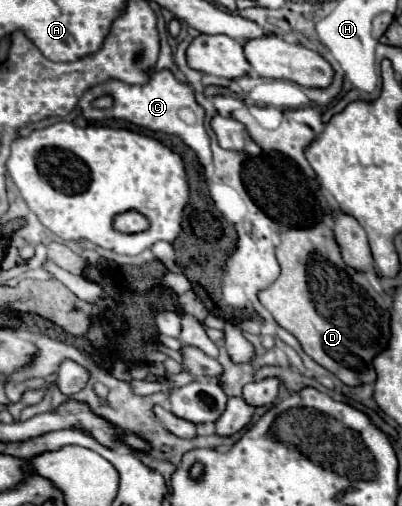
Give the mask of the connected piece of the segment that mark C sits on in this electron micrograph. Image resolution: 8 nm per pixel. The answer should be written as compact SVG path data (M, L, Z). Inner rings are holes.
M153 70L147 86L145 84L125 84L121 80L101 82L101 84L89 88L81 96L79 108L89 122L115 118L115 120L125 120L125 122L131 122L135 126L147 128L151 132L173 134L173 136L181 138L197 154L197 158L203 166L207 166L211 162L211 148L209 148L211 138L205 130L205 108L195 100L195 90L187 82L179 82L173 76L173 72L169 72L169 70ZM101 94L113 94L115 104L111 108L105 108L105 110L93 108L91 100L95 100Z

